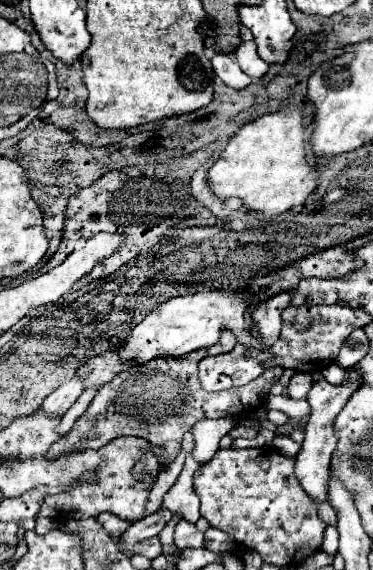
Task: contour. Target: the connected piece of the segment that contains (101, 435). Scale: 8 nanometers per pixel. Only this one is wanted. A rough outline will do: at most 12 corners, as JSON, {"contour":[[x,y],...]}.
{"contour":[[197,352],[133,364],[47,452],[147,438],[175,458],[203,418],[251,416],[283,368],[205,392]]}

